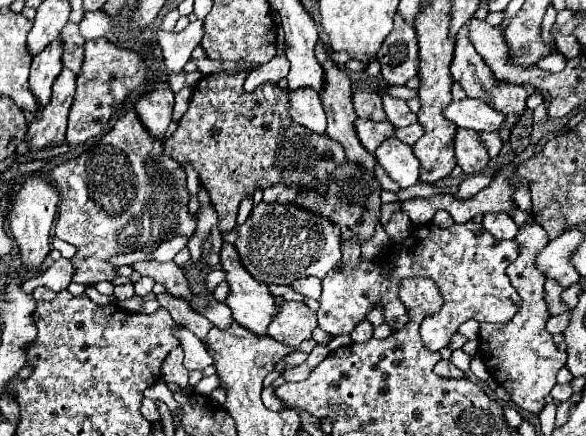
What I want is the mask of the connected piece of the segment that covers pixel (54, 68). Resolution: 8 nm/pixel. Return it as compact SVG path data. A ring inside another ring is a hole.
M56 39L52 45L48 45L48 49L44 49L44 53L32 59L28 87L38 101L38 109L44 109L50 103L50 87L64 67L60 65L60 53L60 39Z

